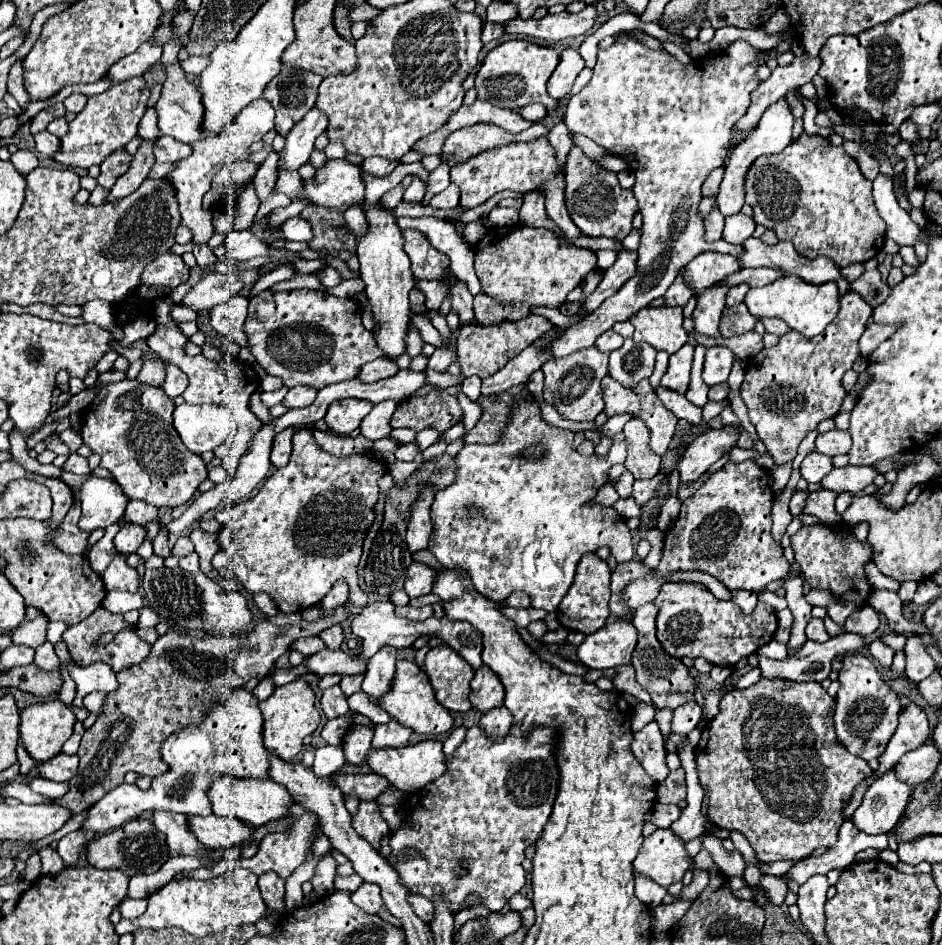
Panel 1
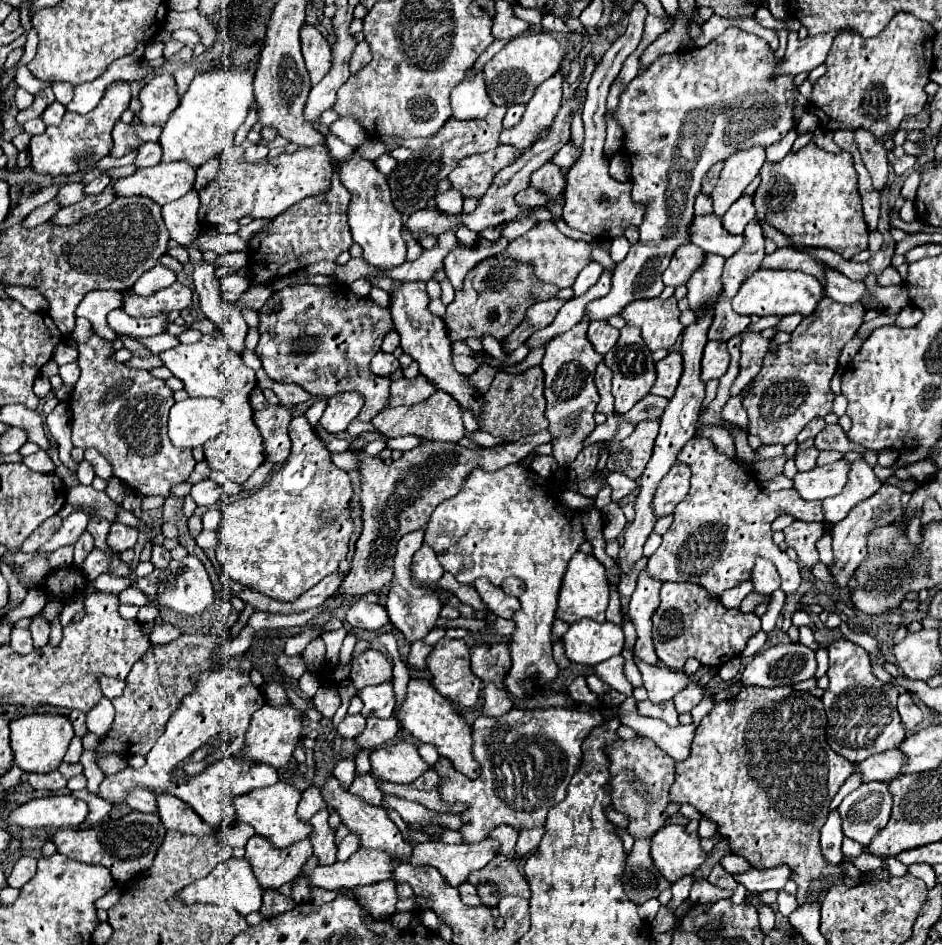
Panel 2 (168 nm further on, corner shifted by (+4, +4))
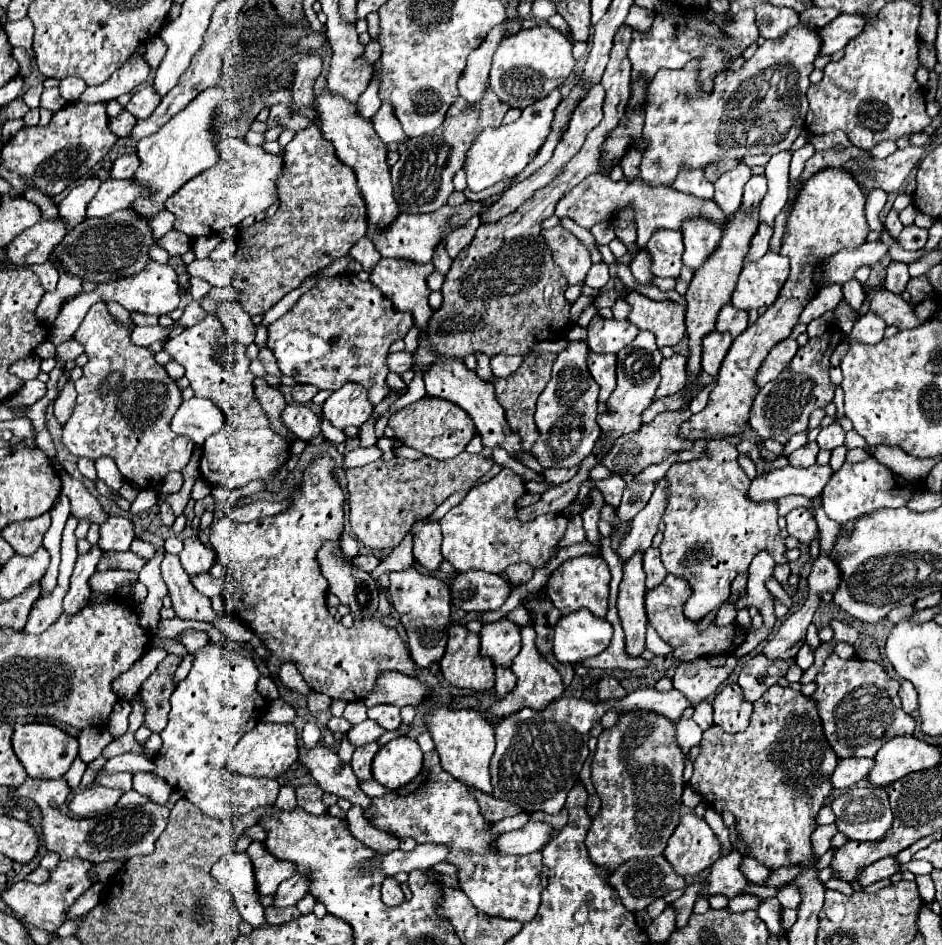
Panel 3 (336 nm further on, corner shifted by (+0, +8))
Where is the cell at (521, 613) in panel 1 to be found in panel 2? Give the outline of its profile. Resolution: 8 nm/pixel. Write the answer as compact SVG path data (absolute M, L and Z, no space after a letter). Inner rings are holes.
M477 580L475 588L481 600L487 604L487 608L495 612L499 618L513 618L513 614L521 608L517 598L507 596L501 588L495 588L489 580Z

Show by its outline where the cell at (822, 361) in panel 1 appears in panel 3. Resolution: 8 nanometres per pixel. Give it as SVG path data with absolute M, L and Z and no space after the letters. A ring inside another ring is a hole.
M831 328L829 332L825 332L819 338L811 338L803 348L797 350L795 358L789 362L787 368L783 368L783 372L767 382L757 398L753 400L753 408L751 408L751 418L749 418L749 426L763 438L773 438L781 444L787 444L787 440L797 434L807 430L807 420L809 414L817 408L825 408L827 402L833 400L833 384L829 380L829 356L835 350L835 346L843 340L843 332L837 328Z

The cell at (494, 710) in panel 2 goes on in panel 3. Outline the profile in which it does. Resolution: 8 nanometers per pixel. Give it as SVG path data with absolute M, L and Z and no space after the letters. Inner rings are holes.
M497 666L495 674L497 674L497 682L495 682L497 694L499 694L499 696L509 694L509 692L515 688L515 682L517 682L515 674L511 672L511 668L507 668L507 666Z

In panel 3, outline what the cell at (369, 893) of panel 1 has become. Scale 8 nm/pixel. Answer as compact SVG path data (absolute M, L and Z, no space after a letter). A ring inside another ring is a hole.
M385 878L381 892L383 892L383 902L385 902L385 906L399 906L399 904L405 902L403 892L401 892L399 884L397 884L393 878Z

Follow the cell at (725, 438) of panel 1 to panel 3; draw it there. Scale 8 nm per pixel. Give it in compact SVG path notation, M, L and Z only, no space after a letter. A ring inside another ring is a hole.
M659 480L649 504L633 518L631 532L619 542L617 556L623 564L637 552L645 552L651 546L651 540L657 534L657 524L665 510L665 490L667 490L667 482Z

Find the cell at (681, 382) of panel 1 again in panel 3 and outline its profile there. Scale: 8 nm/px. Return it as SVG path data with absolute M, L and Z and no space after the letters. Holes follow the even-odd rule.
M673 354L661 362L661 384L657 390L657 398L671 396L679 392L687 384L687 358L681 354Z

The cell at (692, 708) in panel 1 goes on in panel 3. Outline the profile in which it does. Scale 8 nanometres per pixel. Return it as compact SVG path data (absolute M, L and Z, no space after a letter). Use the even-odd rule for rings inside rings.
M697 658L691 662L683 662L673 678L673 686L683 692L693 706L697 706L701 700L705 700L709 694L713 694L719 684L725 682L729 676L729 668L713 668L705 658Z

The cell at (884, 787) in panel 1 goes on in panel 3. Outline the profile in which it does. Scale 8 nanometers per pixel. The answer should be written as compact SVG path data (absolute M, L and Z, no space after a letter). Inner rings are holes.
M853 786L847 792L839 794L831 802L831 810L835 814L835 826L839 832L843 832L849 840L859 840L859 842L873 842L881 840L887 828L891 828L891 808L889 808L889 798L883 788L871 788L871 786Z

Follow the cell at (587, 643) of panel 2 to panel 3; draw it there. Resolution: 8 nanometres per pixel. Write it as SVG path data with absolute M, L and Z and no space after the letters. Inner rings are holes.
M587 608L569 612L555 624L553 654L561 664L573 664L601 654L613 636L607 620L595 618Z

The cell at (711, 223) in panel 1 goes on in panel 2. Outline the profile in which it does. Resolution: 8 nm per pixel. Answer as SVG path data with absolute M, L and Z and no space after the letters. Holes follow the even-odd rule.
M703 192L695 200L695 214L697 216L711 216L713 214L713 200Z

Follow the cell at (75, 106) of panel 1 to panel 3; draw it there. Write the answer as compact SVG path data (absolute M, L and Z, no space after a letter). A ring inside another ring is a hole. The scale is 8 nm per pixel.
M67 76L67 78L63 78L61 84L59 84L61 96L63 96L67 102L79 100L79 96L83 94L85 88L87 88L87 84L85 84L79 76Z

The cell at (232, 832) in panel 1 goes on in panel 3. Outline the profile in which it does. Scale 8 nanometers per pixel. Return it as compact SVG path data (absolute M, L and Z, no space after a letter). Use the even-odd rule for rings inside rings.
M133 772L133 790L149 796L155 804L167 804L173 792L173 788L161 776L151 772Z

